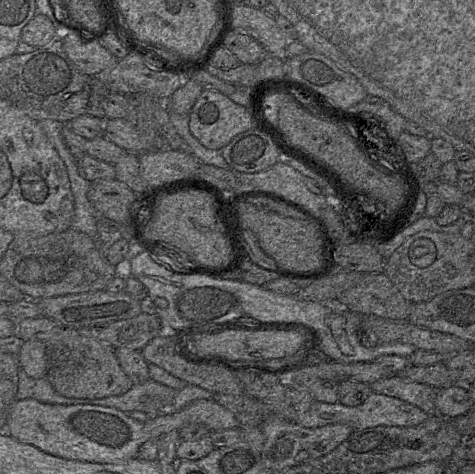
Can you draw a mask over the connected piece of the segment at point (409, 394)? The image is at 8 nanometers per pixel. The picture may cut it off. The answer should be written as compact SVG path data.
M392 375L370 384L372 392L395 397L414 406L427 414L435 413L437 389L415 382L401 375Z

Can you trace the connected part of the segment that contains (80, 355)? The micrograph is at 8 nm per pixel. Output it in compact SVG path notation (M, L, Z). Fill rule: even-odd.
M61 328L45 345L47 377L55 390L67 398L97 399L115 396L124 394L134 385L122 370L111 345L83 335L75 328Z

